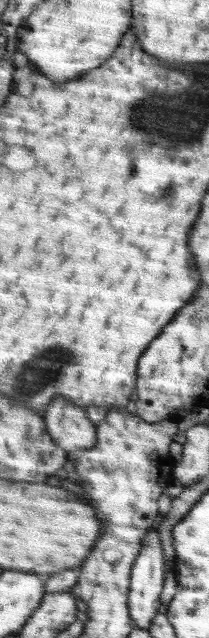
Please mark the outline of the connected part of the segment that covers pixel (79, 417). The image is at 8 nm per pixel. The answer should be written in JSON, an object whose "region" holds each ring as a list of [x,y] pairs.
{"region":[[[55,397],[43,413],[52,441],[67,453],[90,449],[96,442],[96,426],[84,407],[74,405],[67,397]]]}

